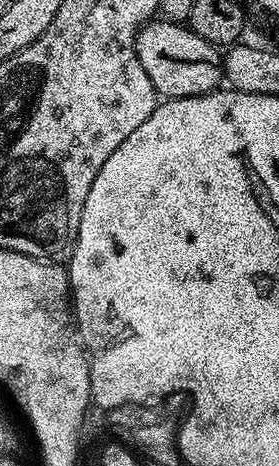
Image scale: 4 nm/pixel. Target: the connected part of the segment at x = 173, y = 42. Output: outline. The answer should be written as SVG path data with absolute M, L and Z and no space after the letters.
M153 18L147 24L141 24L136 33L136 53L142 62L142 70L150 74L150 82L156 87L157 93L164 98L215 92L225 79L222 56L217 45L198 38L198 34L194 34L191 28L175 20Z

